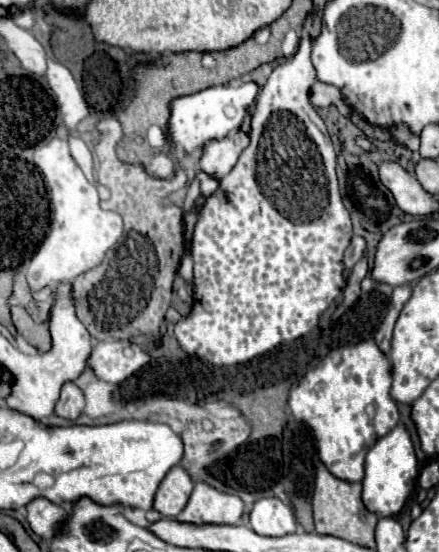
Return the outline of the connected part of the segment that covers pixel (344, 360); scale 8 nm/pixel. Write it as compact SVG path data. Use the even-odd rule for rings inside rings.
M371 338L369 342L342 345L334 348L313 370L309 370L297 386L289 390L289 408L293 416L313 428L321 462L327 470L347 482L359 482L365 476L365 456L373 444L393 430L399 422L399 410L389 394L391 390L391 362L387 354Z

